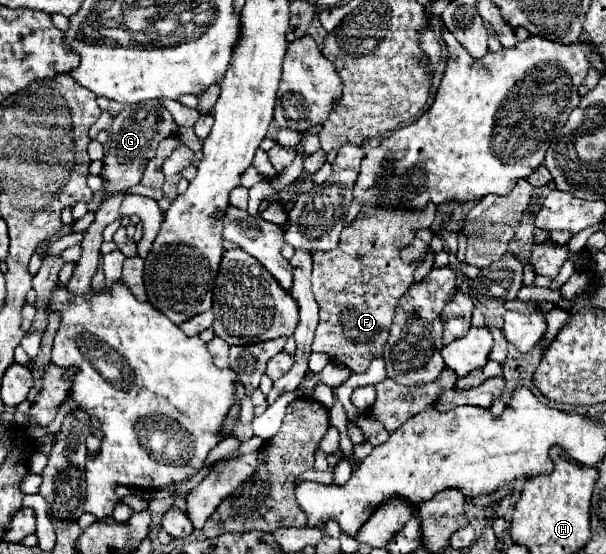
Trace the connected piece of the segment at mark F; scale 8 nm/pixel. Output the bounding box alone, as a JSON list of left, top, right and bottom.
[311,202,435,372]

